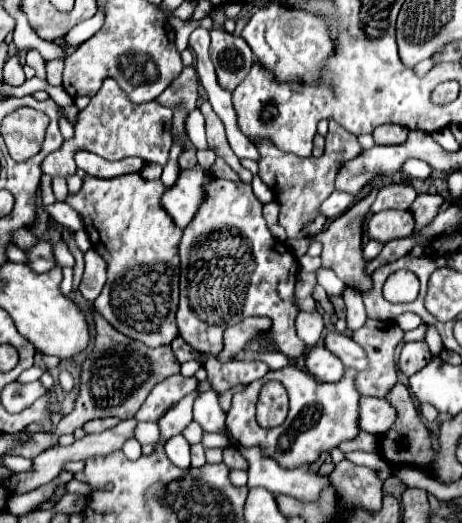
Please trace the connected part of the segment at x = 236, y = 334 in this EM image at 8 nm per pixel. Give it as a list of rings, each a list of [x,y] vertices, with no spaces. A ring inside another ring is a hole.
[[[246,317],[240,323],[226,327],[224,349],[218,359],[226,363],[232,361],[232,355],[236,355],[254,337],[266,337],[266,333],[270,333],[270,325],[272,321],[268,317]]]

